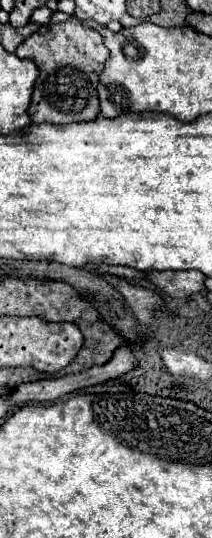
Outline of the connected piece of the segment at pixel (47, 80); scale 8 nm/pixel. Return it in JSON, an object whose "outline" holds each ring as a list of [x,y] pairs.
{"outline":[[[70,16],[62,24],[44,24],[16,48],[16,56],[36,62],[40,70],[40,76],[34,82],[32,102],[28,106],[32,122],[70,124],[94,120],[100,114],[96,86],[110,52],[104,46],[102,36],[96,30],[84,28],[76,16]]]}

